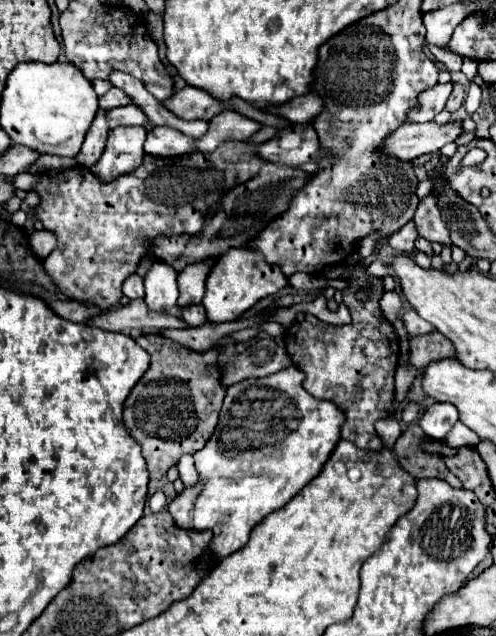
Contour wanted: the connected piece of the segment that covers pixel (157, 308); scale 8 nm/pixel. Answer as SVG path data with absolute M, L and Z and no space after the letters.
M156 260L148 274L144 276L146 286L146 304L150 312L162 312L168 314L176 308L178 300L178 286L176 286L176 272L168 268L168 264L160 264Z

